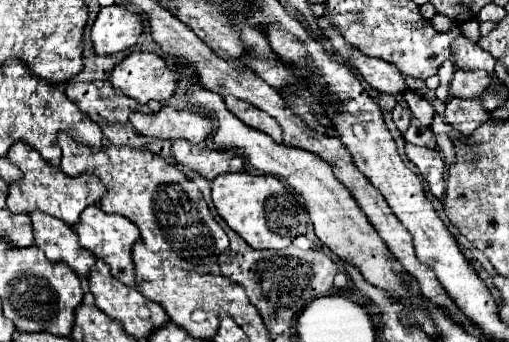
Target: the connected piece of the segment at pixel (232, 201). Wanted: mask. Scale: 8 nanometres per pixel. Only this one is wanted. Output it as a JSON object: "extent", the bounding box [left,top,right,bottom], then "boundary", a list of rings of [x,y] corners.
{"extent":[212,173,310,249],"boundary":[[[224,173],[212,181],[212,203],[226,225],[252,249],[286,249],[310,223],[306,209],[274,175]]]}

